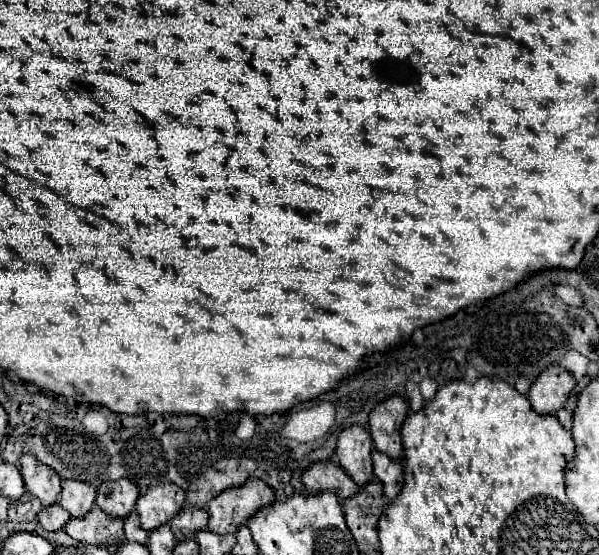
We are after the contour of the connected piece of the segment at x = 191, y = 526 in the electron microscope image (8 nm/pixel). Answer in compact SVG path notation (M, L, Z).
M184 507L172 521L170 529L174 531L176 539L190 539L196 531L206 529L208 513L200 507Z

